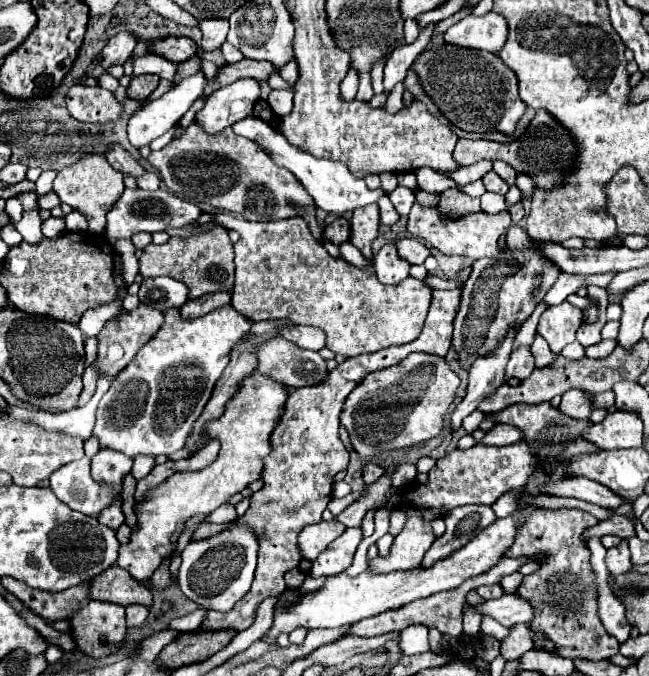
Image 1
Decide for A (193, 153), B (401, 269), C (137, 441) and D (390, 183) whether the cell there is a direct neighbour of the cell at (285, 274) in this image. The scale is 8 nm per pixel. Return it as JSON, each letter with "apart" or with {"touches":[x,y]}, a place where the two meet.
{"A":{"touches":[259,221]},"B":{"touches":[385,283]},"C":{"touches":[241,313]},"D":"apart"}

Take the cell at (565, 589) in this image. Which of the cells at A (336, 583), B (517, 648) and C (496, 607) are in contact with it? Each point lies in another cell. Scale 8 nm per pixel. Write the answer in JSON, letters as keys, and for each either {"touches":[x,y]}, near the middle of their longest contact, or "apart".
{"A":{"touches":[515,531]},"B":{"touches":[546,637]},"C":{"touches":[529,604]}}

